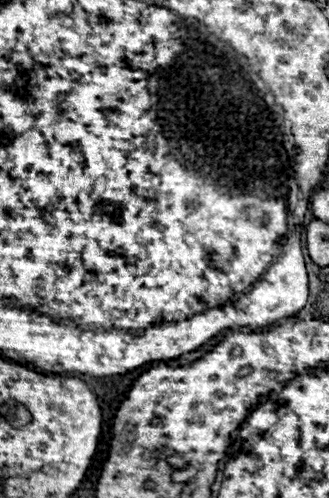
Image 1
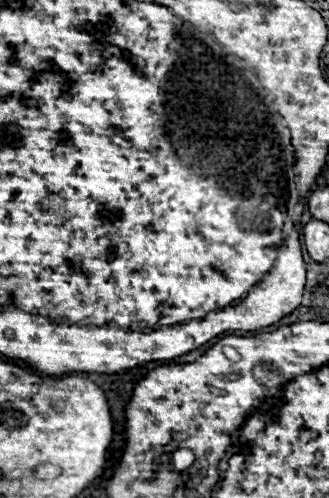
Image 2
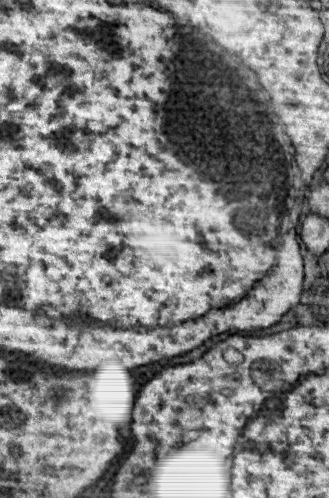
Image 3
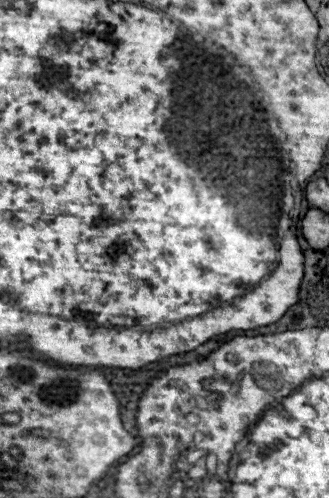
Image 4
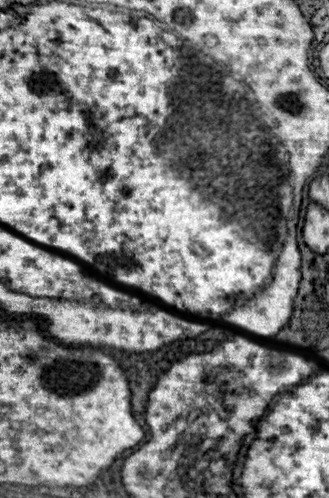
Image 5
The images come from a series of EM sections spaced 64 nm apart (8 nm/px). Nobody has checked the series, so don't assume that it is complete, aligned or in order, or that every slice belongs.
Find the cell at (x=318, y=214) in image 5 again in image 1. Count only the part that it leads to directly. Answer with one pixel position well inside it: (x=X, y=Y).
(x=322, y=242)

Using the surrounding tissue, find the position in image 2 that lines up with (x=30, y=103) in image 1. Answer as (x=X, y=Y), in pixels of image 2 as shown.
(x=33, y=106)

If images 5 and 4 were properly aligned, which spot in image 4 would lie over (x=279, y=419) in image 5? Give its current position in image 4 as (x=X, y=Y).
(x=272, y=432)

